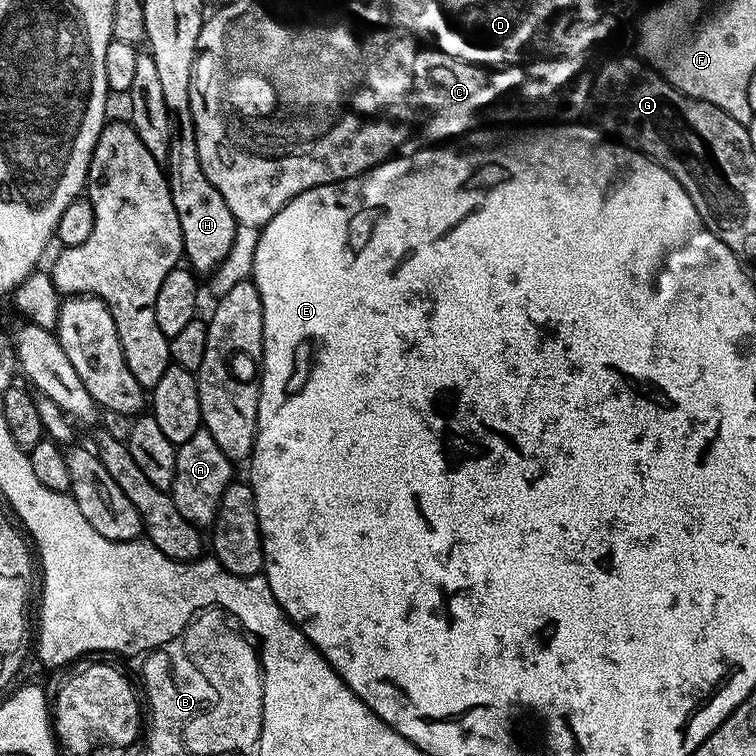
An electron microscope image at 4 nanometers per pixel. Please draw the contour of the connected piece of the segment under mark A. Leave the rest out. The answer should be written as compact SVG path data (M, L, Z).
M196 432L194 438L179 445L176 449L174 482L170 489L174 506L178 506L178 514L182 514L182 518L186 518L186 522L191 524L211 526L216 520L220 499L226 486L233 483L232 468L233 461L228 460L222 450L218 450L218 442L214 442L208 432Z

